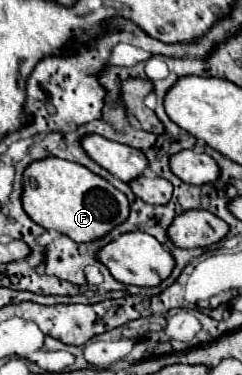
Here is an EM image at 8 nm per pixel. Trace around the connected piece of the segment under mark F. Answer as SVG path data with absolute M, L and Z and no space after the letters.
M45 157L25 167L21 203L37 225L55 229L77 243L89 243L103 237L129 215L129 201L119 189L87 167L59 157Z

